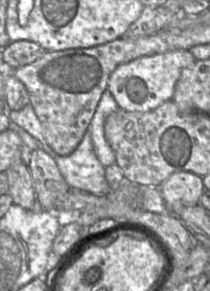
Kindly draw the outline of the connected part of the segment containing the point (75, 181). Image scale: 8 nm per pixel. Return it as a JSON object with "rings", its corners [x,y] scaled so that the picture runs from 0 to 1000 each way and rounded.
{"rings":[[[424,447],[400,460],[362,515],[324,536],[271,529],[229,491],[195,498],[267,553],[286,595],[338,649],[457,674],[505,674],[529,656],[533,646],[500,608],[500,574],[448,522]]]}

